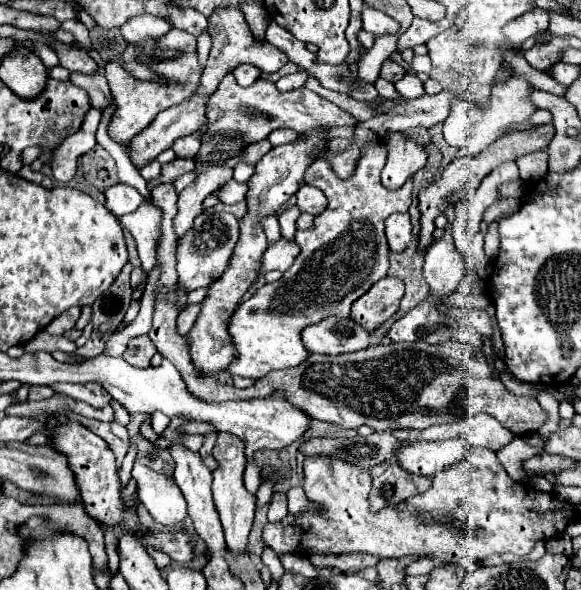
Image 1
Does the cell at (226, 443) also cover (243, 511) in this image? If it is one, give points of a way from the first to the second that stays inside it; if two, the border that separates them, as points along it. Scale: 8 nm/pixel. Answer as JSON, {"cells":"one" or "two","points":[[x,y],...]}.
{"cells":"one","points":[[223,463]]}

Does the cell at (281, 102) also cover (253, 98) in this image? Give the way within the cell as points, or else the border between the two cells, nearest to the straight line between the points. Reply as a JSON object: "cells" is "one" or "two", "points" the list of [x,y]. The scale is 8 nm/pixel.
{"cells":"one","points":[[268,106]]}

